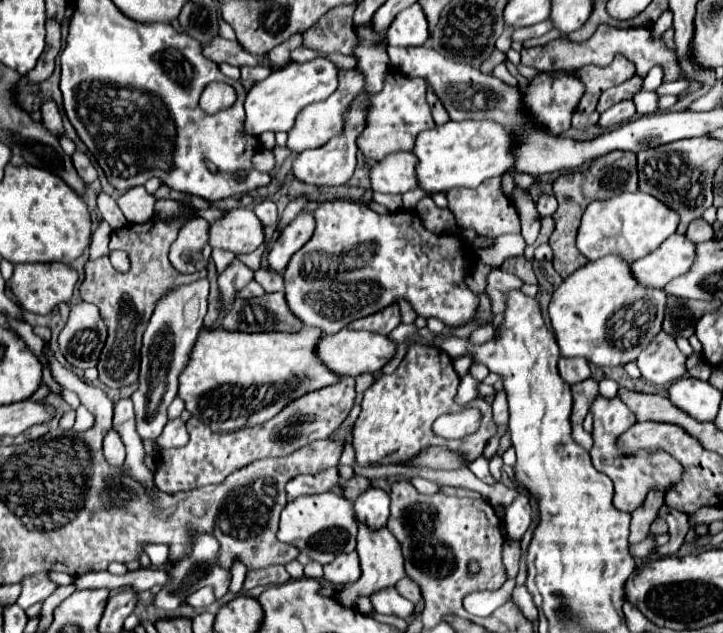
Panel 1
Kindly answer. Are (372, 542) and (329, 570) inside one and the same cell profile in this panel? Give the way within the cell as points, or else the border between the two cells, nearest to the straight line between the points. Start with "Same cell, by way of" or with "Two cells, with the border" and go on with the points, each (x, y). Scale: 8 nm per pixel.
Two cells, with the border (338, 587), (351, 585), (360, 578), (361, 565), (359, 555), (356, 550)

